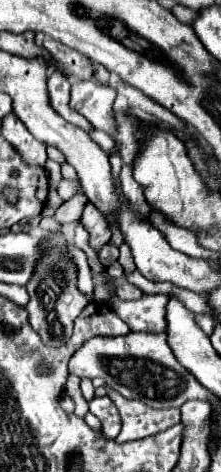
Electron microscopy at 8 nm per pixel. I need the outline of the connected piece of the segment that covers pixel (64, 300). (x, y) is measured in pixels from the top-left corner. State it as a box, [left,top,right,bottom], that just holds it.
[25,232,89,346]

